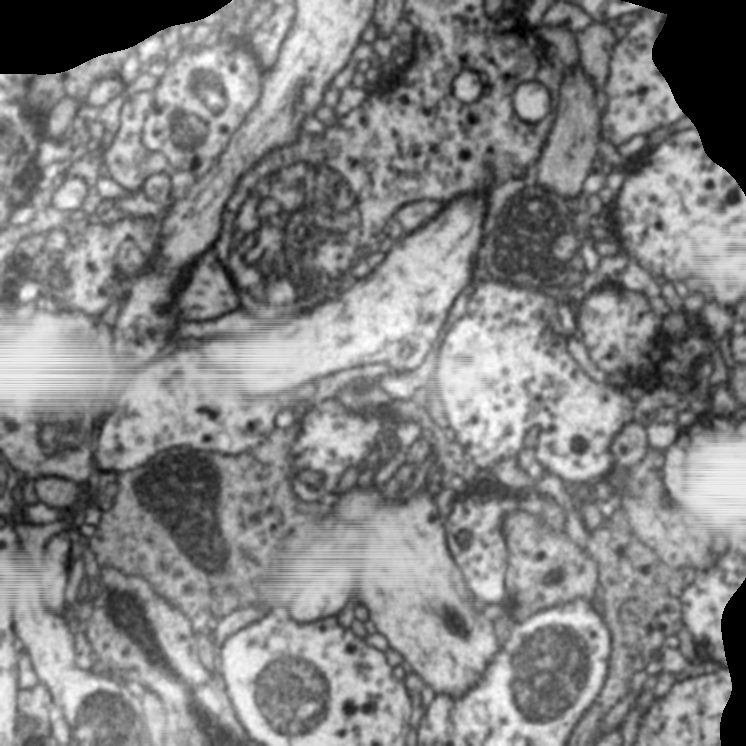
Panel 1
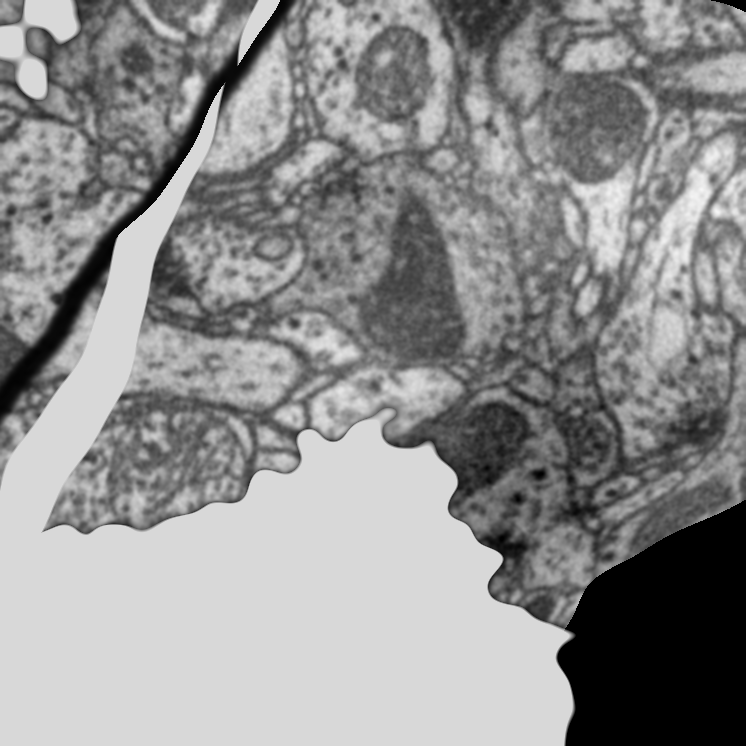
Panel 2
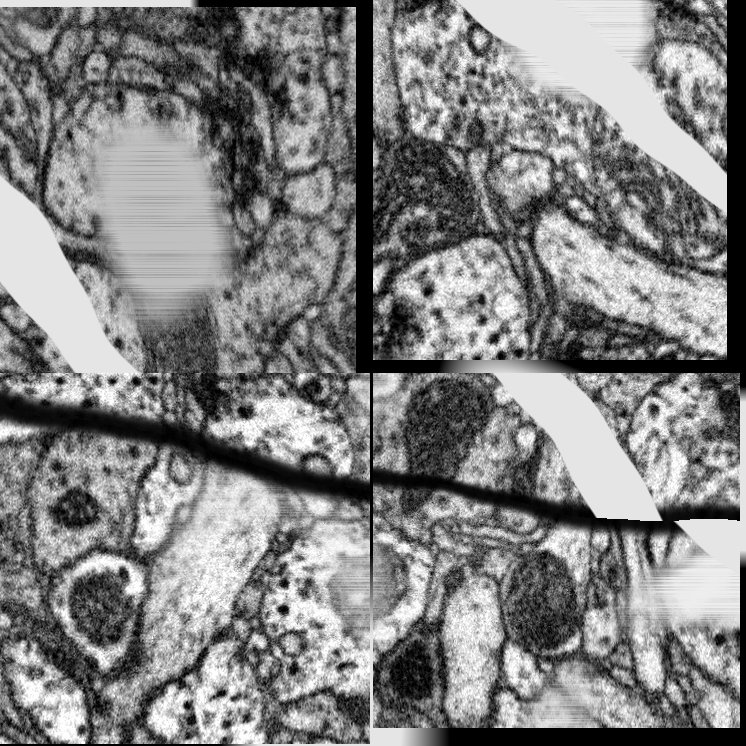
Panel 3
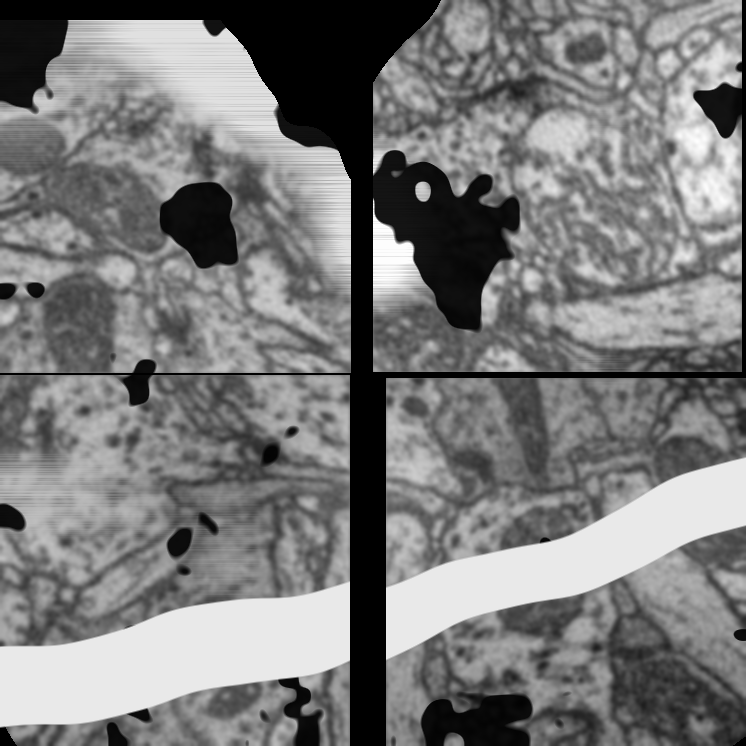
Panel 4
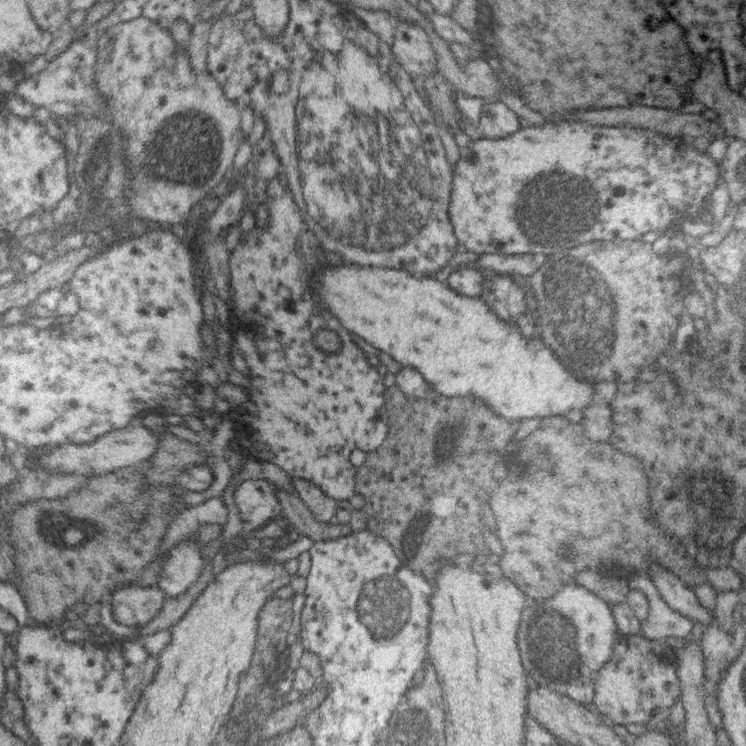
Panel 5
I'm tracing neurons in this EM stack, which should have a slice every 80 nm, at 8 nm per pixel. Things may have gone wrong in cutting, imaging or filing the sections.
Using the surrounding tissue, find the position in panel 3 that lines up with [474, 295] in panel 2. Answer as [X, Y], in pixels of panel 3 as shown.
[480, 466]

